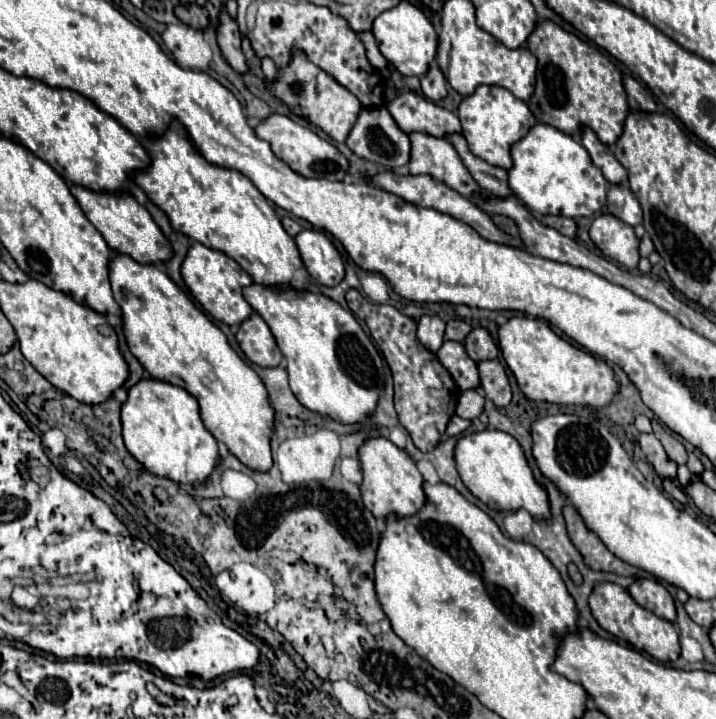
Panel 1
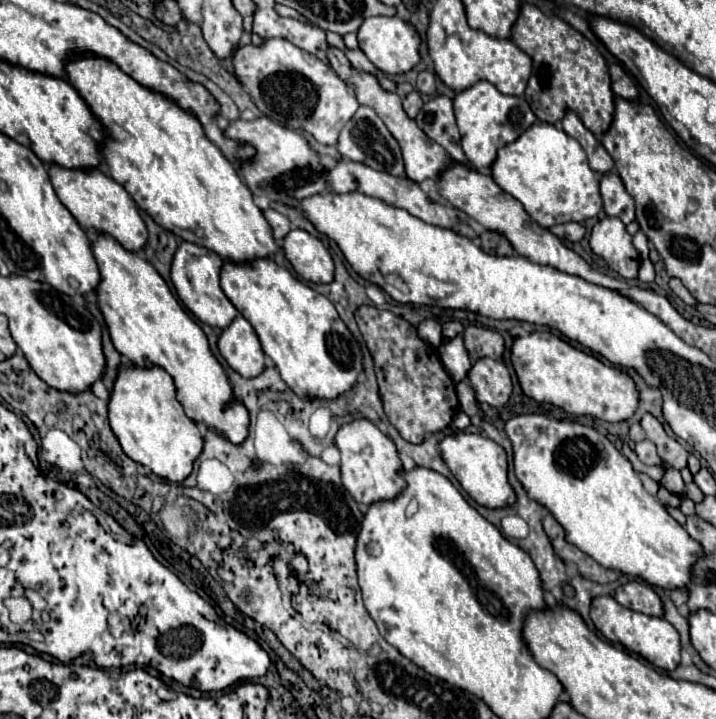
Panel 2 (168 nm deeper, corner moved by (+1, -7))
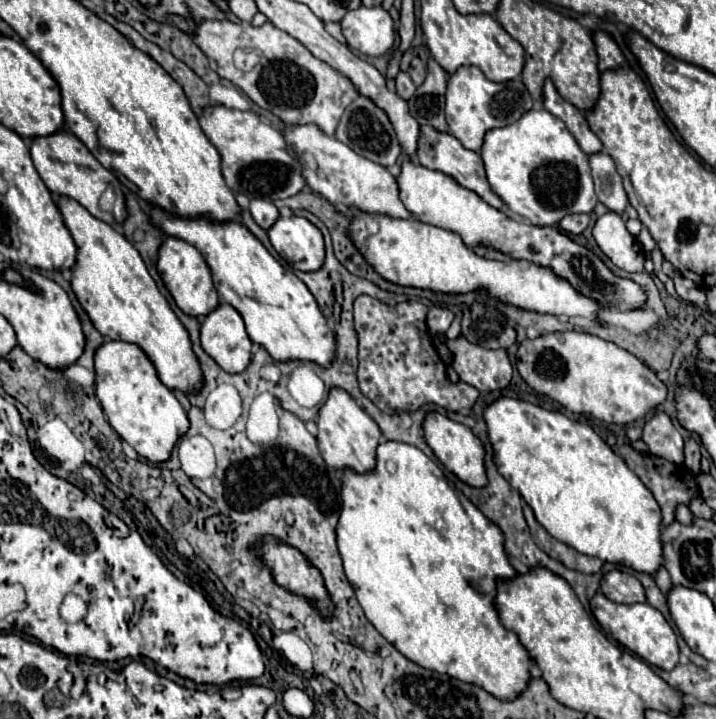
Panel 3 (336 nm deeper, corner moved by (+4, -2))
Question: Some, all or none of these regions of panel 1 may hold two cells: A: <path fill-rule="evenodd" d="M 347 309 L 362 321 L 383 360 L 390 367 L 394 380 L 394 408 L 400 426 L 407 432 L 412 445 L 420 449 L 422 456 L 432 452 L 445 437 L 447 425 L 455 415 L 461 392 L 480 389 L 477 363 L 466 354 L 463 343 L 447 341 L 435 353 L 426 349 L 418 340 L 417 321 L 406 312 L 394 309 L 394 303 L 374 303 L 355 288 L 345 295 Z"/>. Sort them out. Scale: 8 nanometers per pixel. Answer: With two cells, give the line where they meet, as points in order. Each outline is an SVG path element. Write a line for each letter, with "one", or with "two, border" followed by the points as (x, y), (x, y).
A: two, border (435, 354), (448, 373), (461, 391)

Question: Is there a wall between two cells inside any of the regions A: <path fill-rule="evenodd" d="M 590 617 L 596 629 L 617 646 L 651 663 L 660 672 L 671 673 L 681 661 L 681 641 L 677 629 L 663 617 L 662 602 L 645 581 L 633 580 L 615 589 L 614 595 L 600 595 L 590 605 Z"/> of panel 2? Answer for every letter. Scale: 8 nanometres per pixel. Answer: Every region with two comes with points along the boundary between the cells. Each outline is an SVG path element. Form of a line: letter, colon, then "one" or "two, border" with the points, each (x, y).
A: two, border (612, 597), (630, 609), (661, 617)

